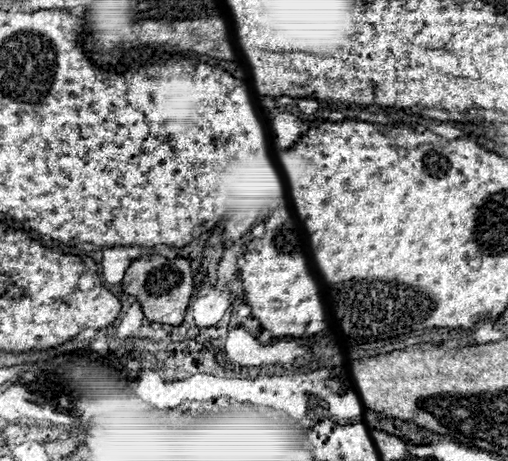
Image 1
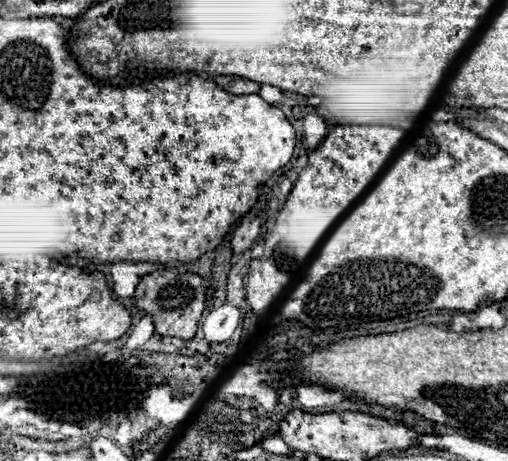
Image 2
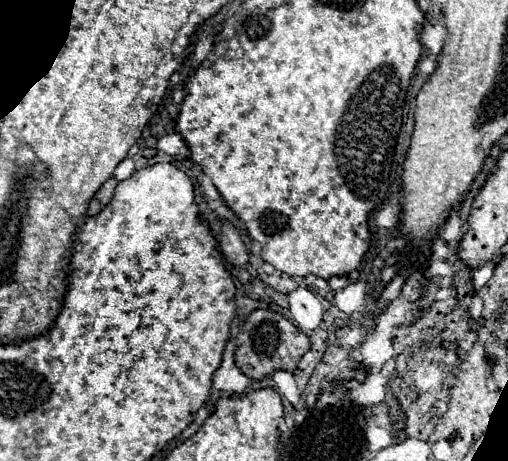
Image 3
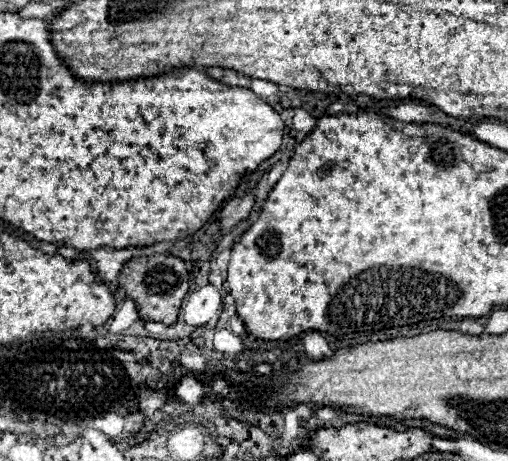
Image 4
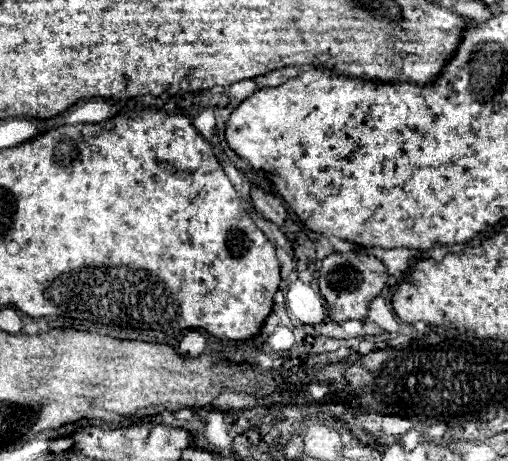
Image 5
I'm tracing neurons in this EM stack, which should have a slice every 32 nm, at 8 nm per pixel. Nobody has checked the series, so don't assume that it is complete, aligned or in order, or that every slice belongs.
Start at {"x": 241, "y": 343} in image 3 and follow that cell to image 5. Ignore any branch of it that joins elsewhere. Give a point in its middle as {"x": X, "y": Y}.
{"x": 347, "y": 281}

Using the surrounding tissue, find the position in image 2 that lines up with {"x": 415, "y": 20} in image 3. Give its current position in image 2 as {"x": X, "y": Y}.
{"x": 496, "y": 291}

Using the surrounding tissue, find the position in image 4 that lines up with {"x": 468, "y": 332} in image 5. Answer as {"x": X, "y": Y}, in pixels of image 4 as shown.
{"x": 39, "y": 332}

